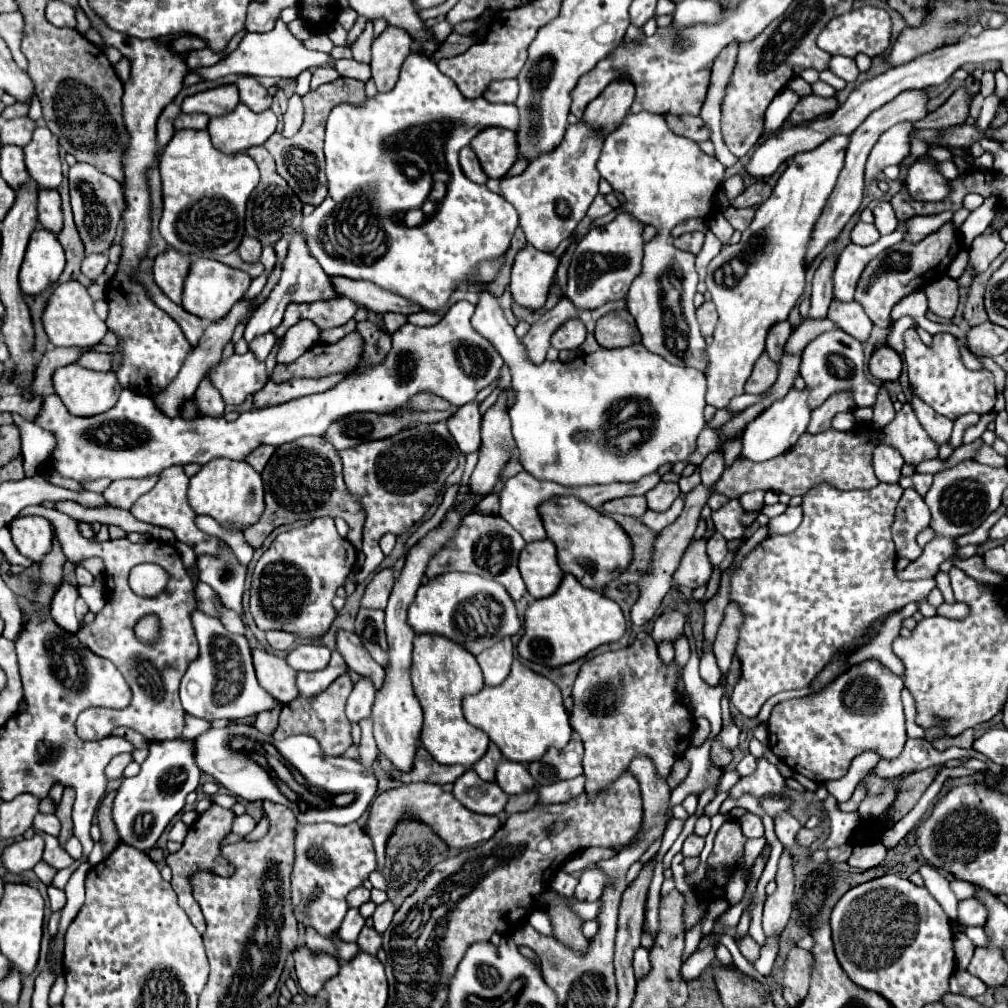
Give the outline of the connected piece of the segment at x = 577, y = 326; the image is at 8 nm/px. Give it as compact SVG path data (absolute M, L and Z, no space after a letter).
M572 319L566 321L554 335L552 335L552 347L554 349L578 349L586 339L586 327L582 321Z

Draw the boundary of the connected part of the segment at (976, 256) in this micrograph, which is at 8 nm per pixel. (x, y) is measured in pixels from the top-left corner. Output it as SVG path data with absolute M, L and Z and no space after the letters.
M988 227L982 235L978 235L970 247L970 261L976 269L976 273L986 271L988 265L1004 251L1004 245L1006 243L1002 241L1000 233L992 227Z

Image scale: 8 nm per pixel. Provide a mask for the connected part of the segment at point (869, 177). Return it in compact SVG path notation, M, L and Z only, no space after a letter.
M898 123L880 135L866 161L866 169L864 169L866 187L880 177L884 167L898 165L910 153L910 141L908 141L910 129L912 123Z

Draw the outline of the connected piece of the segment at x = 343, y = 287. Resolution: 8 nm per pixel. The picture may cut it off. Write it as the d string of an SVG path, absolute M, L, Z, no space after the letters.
M330 277L330 281L332 281L332 287L336 287L338 295L348 297L358 305L368 307L374 313L382 315L384 311L396 311L396 313L410 315L410 313L420 311L420 307L412 305L410 301L394 293L388 293L384 289L378 289L370 281L354 281L348 277Z

